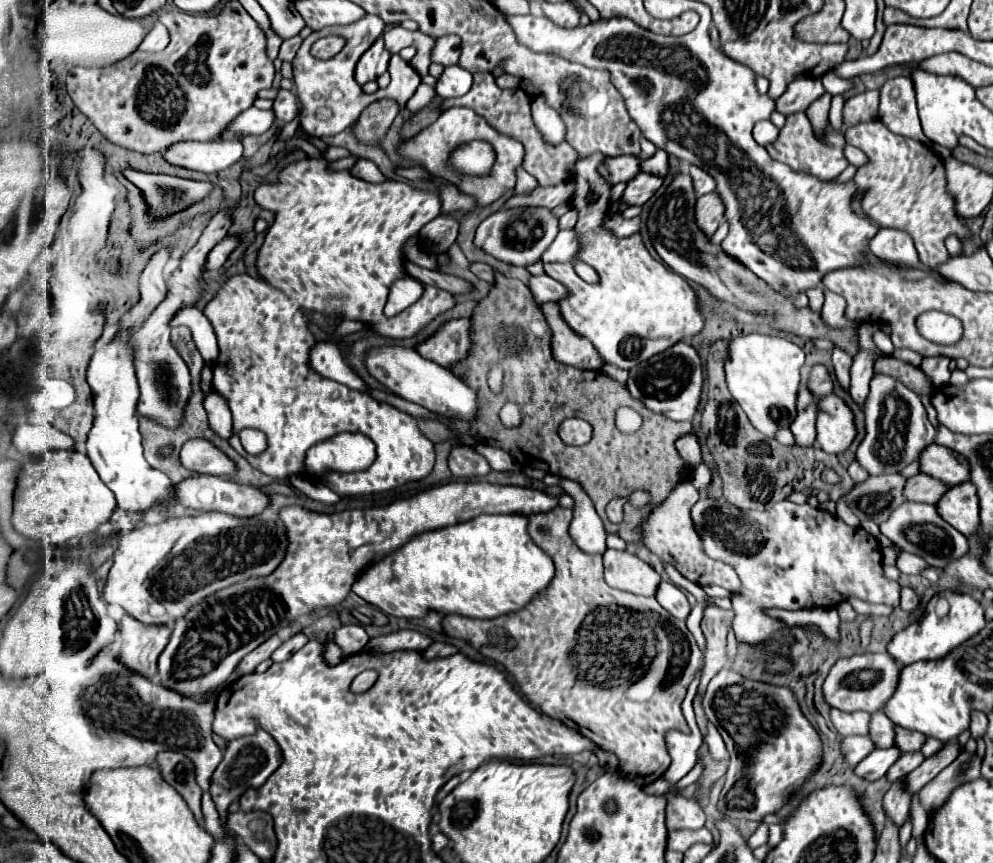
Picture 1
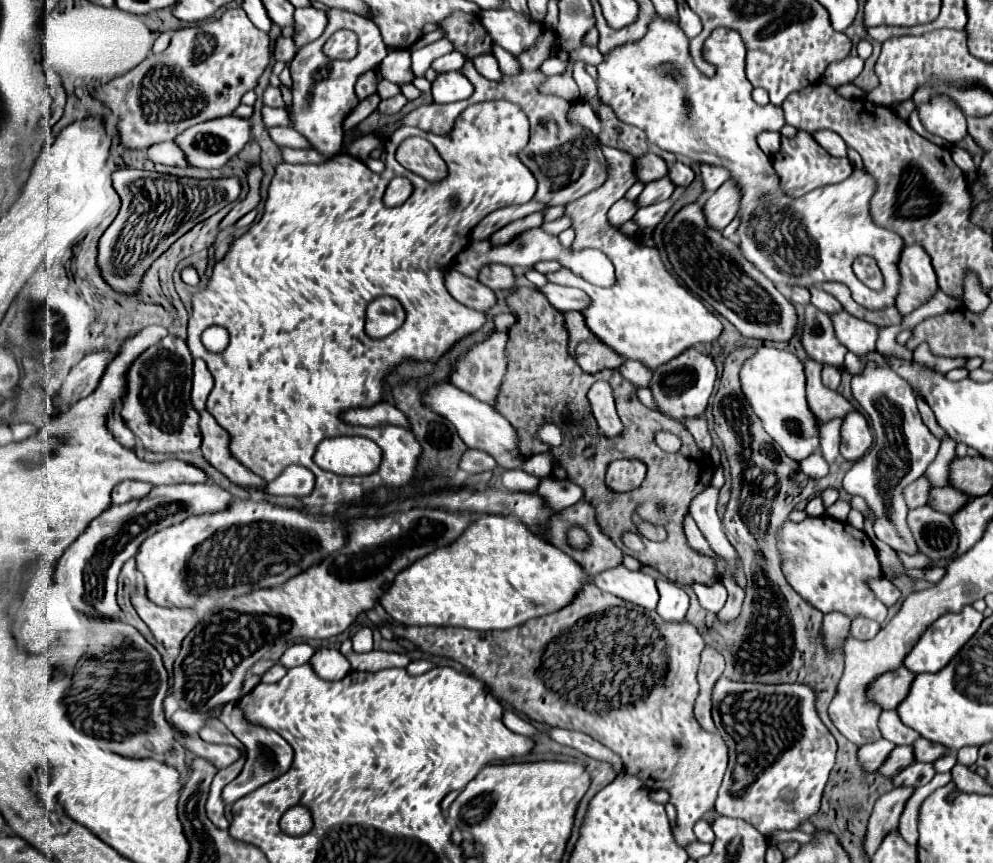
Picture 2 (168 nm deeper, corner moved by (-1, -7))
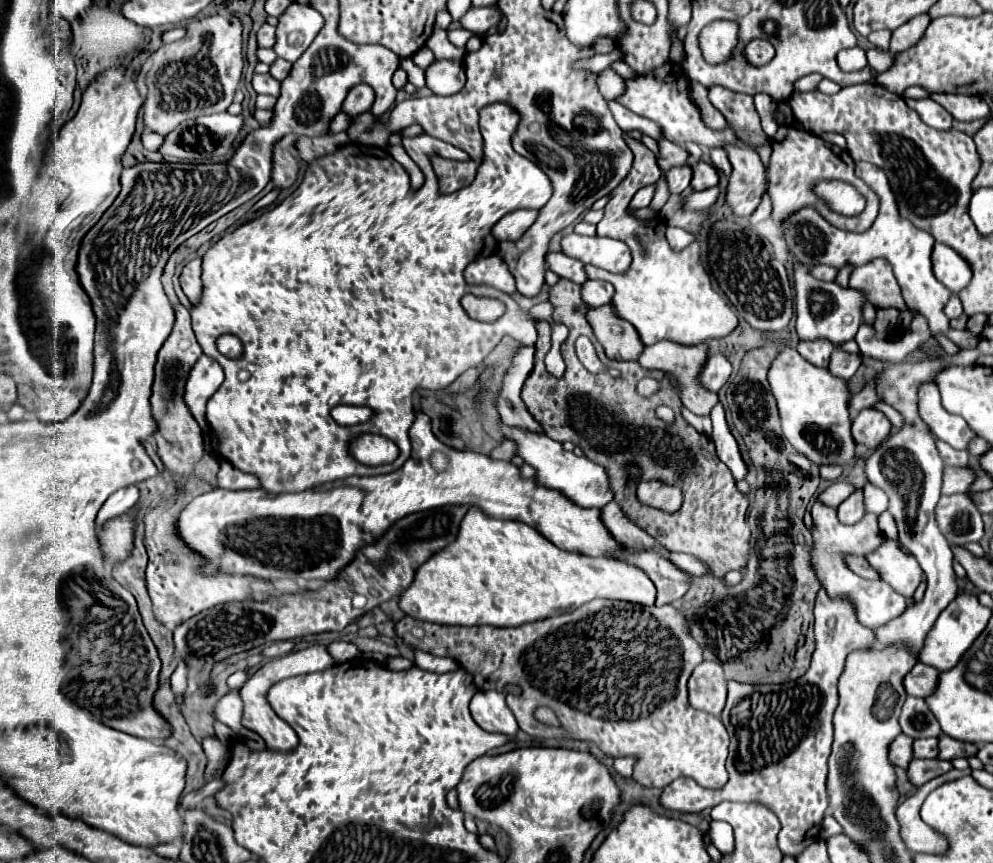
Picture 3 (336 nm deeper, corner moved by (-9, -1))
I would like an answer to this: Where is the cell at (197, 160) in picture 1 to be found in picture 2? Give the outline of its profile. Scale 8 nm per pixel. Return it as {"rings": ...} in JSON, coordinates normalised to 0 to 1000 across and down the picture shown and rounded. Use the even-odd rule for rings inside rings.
{"rings":[[[174,165],[154,167],[152,171],[148,171],[148,181],[150,181],[150,185],[160,188],[160,190],[190,192],[190,190],[186,190],[186,181],[182,181],[182,171],[178,171],[178,167],[174,167]]]}

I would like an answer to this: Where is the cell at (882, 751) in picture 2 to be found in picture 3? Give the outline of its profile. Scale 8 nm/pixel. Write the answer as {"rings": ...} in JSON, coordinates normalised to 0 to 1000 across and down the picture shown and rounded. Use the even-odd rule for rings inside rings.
{"rings":[[[905,851],[905,853],[901,855],[901,860],[895,862],[895,883],[899,883],[899,888],[913,890],[915,881],[919,878],[917,862],[919,862],[919,855],[915,855],[915,853],[911,853],[911,851]]]}

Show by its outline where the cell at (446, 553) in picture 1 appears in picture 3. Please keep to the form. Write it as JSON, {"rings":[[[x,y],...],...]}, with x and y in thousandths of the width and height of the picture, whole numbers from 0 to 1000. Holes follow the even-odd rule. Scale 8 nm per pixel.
{"rings":[[[472,589],[460,626],[422,656],[416,677],[402,693],[402,705],[410,714],[438,723],[525,725],[599,693],[658,702],[660,688],[656,670],[641,656],[565,637],[527,605],[498,603],[482,589]]]}

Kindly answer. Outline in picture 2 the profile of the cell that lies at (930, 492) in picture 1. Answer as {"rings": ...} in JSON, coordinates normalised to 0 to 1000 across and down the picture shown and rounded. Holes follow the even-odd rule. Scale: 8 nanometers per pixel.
{"rings":[[[940,565],[940,579],[936,579],[936,586],[952,593],[952,596],[962,596],[966,593],[978,575],[964,565]]]}

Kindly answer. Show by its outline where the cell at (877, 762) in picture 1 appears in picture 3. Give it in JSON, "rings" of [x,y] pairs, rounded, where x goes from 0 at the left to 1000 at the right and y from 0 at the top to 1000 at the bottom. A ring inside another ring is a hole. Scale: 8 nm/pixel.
{"rings":[[[925,855],[919,860],[921,878],[942,878],[944,876],[944,855]]]}

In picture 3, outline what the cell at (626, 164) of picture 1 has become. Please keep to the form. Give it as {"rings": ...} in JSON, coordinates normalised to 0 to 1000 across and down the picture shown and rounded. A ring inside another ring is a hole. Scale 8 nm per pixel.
{"rings":[[[670,160],[664,162],[664,195],[668,199],[672,199],[678,192],[690,192],[692,181],[694,178],[686,169],[682,169],[682,167],[678,167],[678,165],[670,162]]]}

